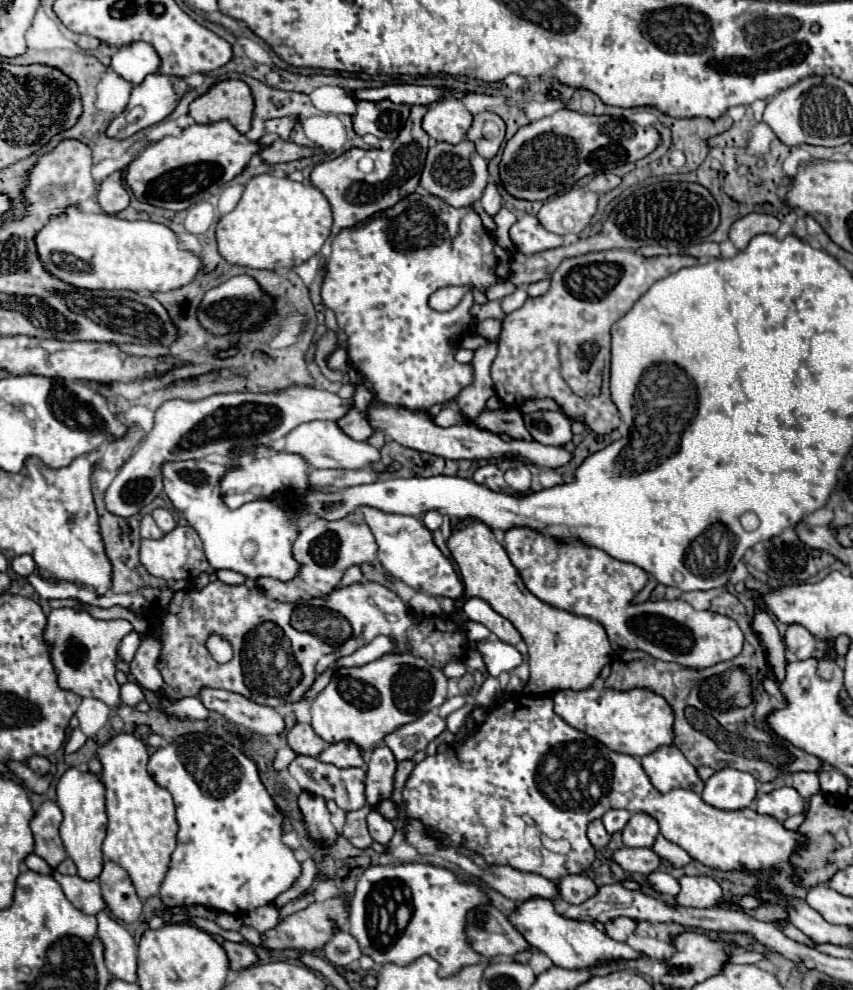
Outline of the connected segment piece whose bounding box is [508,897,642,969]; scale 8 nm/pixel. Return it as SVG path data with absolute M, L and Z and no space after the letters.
M540 897L522 903L508 919L532 947L548 955L552 963L562 969L588 969L596 965L606 965L614 961L630 961L630 959L642 957L640 951L632 949L628 943L620 943L620 941L606 937L606 933L598 931L592 923L564 919L562 915L556 913L552 901L546 901Z

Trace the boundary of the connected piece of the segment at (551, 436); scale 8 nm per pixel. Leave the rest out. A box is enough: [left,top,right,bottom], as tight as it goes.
[524,411,572,445]

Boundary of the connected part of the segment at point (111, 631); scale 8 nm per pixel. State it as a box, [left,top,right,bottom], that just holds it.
[44,607,132,707]

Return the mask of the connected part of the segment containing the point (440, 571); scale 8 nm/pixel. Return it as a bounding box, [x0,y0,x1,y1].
[360,509,464,599]

